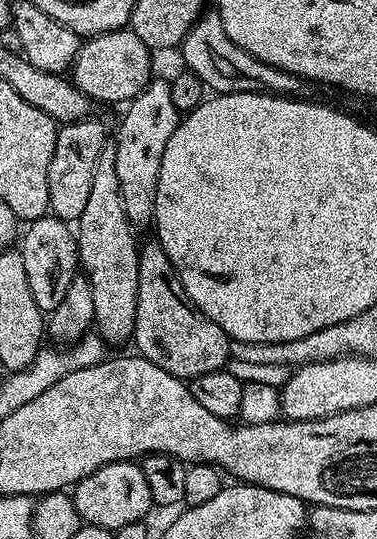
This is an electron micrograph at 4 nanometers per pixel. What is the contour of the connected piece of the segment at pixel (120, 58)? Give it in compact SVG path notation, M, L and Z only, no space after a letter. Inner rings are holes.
M128 29L108 31L102 35L86 38L73 62L71 81L94 104L121 103L128 104L154 78L153 59L149 47L135 37L135 33Z

